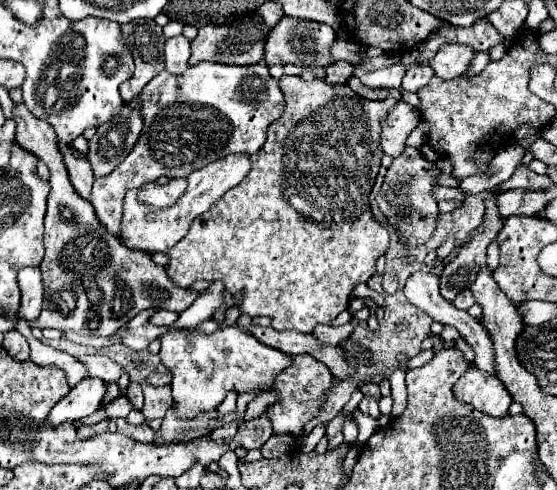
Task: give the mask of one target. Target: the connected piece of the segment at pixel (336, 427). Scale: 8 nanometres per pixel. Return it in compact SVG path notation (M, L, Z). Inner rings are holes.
M343 411L341 413L337 413L337 417L327 425L327 437L329 437L329 449L333 449L333 447L337 447L337 445L341 445L343 443L343 435L341 435L341 429L343 429L343 425L349 421L349 419L353 419L353 413L349 413L349 415L345 415Z

